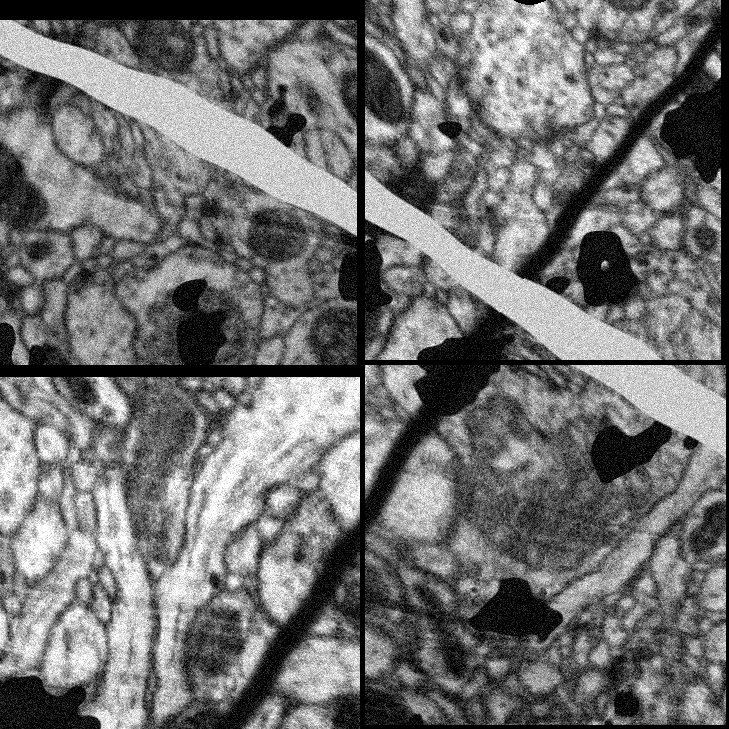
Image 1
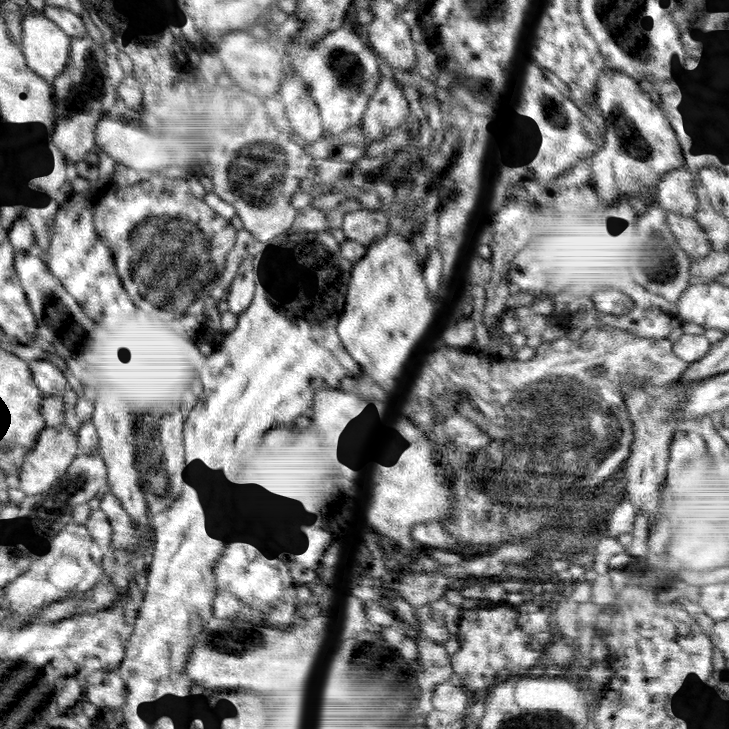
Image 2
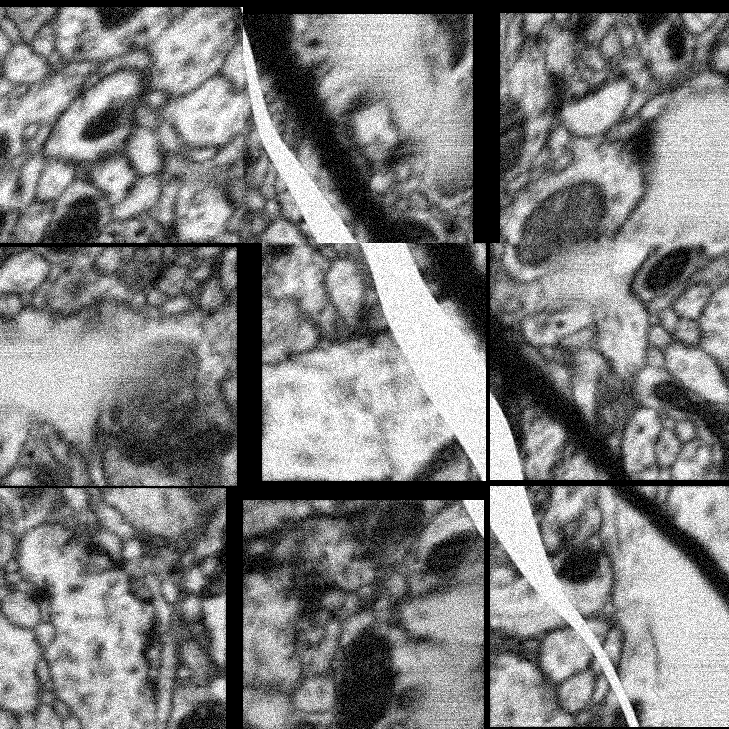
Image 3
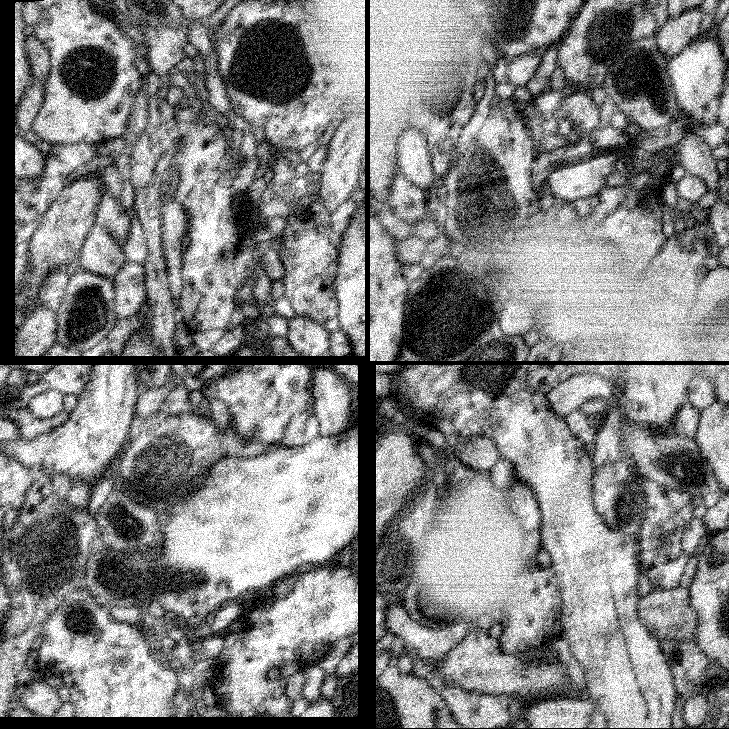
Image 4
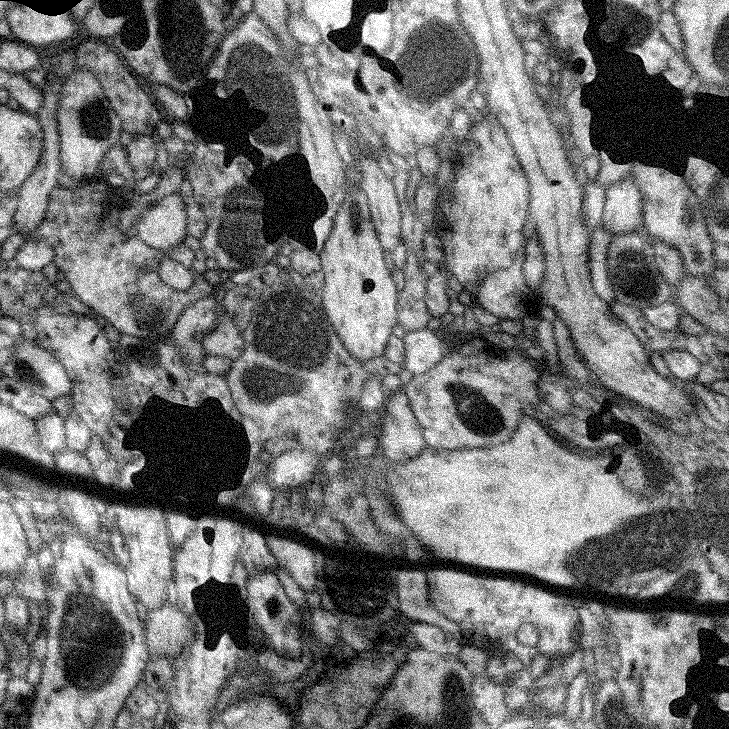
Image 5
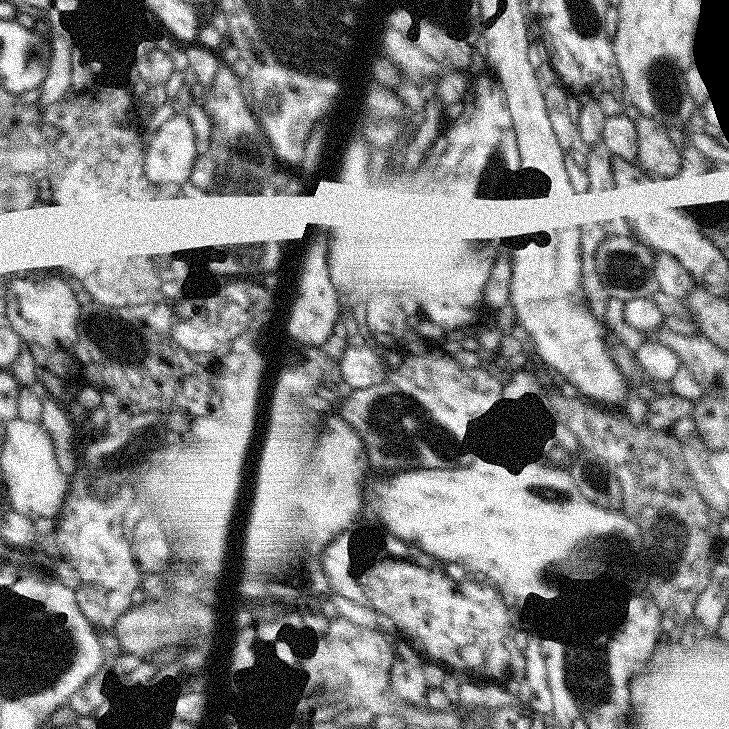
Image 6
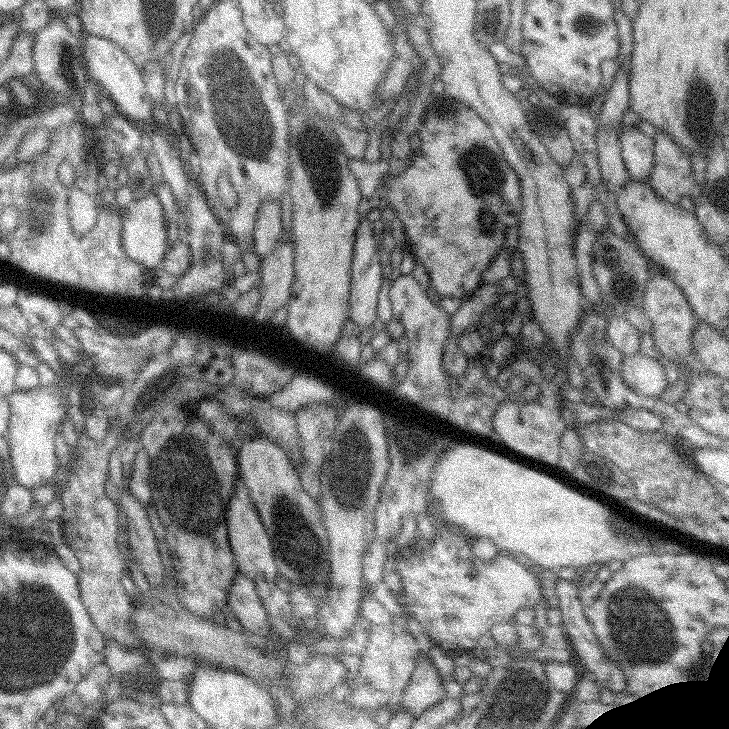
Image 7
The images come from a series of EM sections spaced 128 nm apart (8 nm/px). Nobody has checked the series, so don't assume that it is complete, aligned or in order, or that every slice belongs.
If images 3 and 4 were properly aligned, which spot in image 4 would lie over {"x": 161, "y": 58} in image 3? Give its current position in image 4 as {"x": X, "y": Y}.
{"x": 122, "y": 152}

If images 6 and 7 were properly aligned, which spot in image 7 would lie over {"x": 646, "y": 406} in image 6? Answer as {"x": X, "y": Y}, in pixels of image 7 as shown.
{"x": 639, "y": 418}

